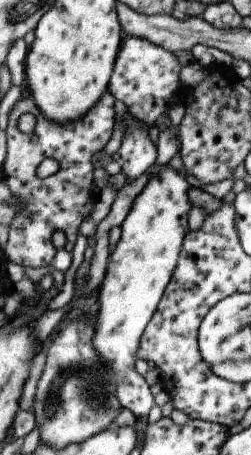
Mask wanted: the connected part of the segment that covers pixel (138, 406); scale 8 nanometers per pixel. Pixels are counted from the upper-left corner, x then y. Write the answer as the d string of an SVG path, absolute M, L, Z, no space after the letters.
M164 165L155 175L152 175L143 190L135 198L133 205L125 220L120 225L122 235L119 242L113 248L108 260L109 264L105 269L105 277L98 288L98 324L95 328L93 338L96 350L103 358L102 363L106 363L112 370L113 376L110 378L117 382L117 397L123 408L127 408L140 420L140 428L145 432L145 428L150 424L148 414L154 408L154 396L150 391L146 379L134 369L137 360L137 350L141 341L141 336L148 326L150 319L156 312L158 303L162 300L167 286L172 280L176 263L181 253L181 248L187 232L189 231L189 214L191 202L188 197L188 190L191 184L187 176L174 168L172 165Z

